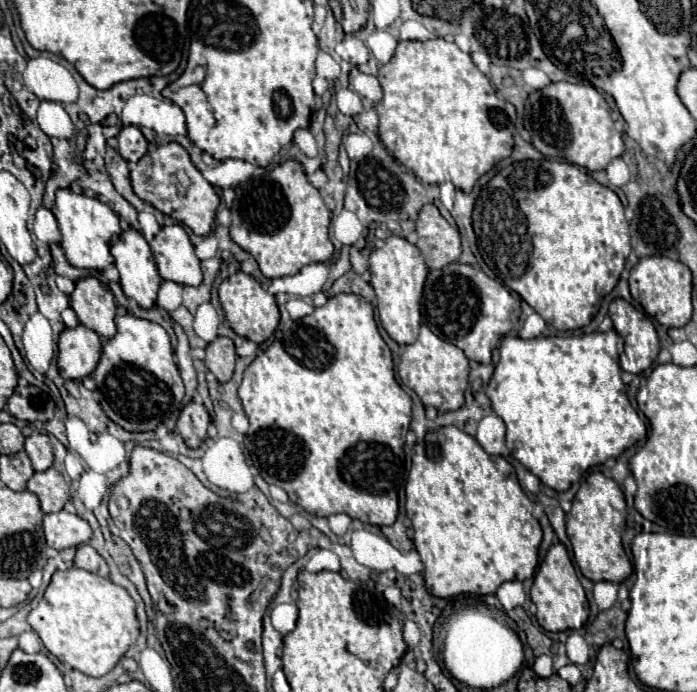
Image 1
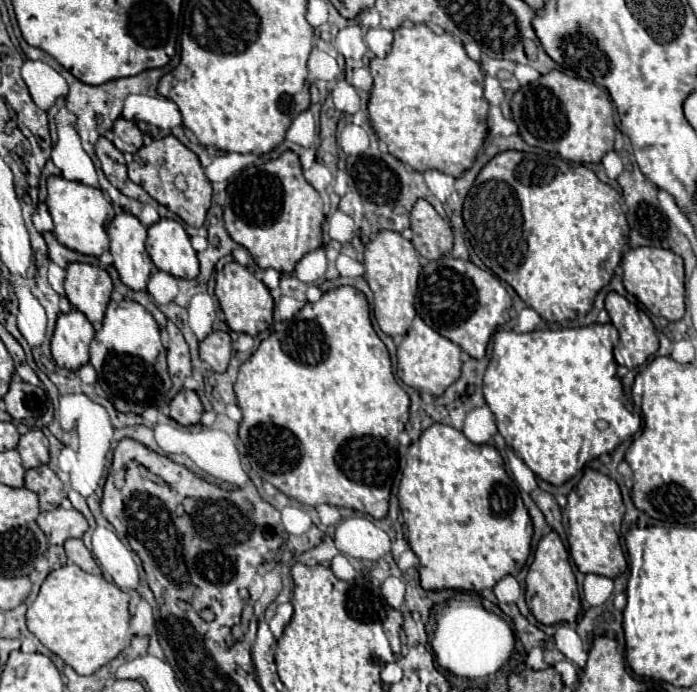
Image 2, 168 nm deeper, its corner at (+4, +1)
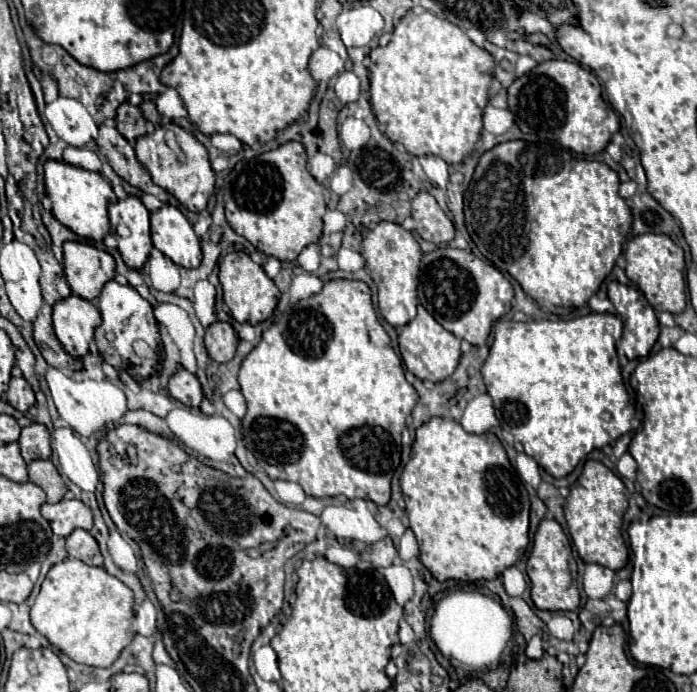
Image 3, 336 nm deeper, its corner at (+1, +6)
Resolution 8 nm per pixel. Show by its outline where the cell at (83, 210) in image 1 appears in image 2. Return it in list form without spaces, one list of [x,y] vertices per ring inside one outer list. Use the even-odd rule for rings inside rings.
[[[48,177],[46,205],[54,221],[54,235],[64,247],[80,255],[92,255],[92,257],[100,257],[102,253],[108,251],[110,241],[106,227],[114,219],[114,209],[110,201],[104,199],[104,193],[100,189],[76,181],[66,181],[64,177]]]

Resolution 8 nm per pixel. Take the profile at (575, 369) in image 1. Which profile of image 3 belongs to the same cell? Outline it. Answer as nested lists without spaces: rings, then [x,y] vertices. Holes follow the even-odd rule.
[[[591,312],[587,316],[575,318],[575,320],[539,320],[539,322],[513,322],[513,320],[499,320],[493,326],[495,338],[489,350],[489,356],[485,360],[481,368],[485,386],[487,386],[487,394],[493,398],[495,404],[495,412],[499,418],[499,424],[503,430],[511,432],[516,440],[516,450],[525,452],[531,458],[537,460],[537,464],[549,472],[553,478],[563,478],[567,474],[573,472],[573,468],[581,462],[583,456],[587,456],[591,450],[595,448],[603,448],[607,444],[615,444],[615,440],[623,434],[627,434],[629,430],[633,430],[633,420],[635,420],[635,410],[633,404],[629,400],[629,392],[625,390],[623,378],[621,378],[621,366],[617,360],[616,343],[621,339],[623,332],[623,323],[618,316],[610,313]]]

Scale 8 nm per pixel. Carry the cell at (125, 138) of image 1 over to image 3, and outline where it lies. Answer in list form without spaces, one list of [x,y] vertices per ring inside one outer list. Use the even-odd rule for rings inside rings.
[[[123,102],[119,108],[117,108],[117,130],[133,144],[139,136],[143,136],[147,130],[145,130],[145,118],[143,118],[143,112],[139,106],[131,106],[129,102]]]

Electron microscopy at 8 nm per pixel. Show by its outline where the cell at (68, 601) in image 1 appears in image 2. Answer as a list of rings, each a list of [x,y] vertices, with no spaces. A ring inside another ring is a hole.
[[[68,563],[46,577],[36,601],[28,607],[26,623],[40,643],[76,673],[92,675],[128,647],[132,639],[128,603],[130,597],[120,587]]]

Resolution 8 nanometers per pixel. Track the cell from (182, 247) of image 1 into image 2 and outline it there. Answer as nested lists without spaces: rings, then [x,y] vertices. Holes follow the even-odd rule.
[[[160,219],[148,229],[148,253],[154,265],[180,279],[194,279],[200,273],[196,251],[184,227],[174,219]]]

